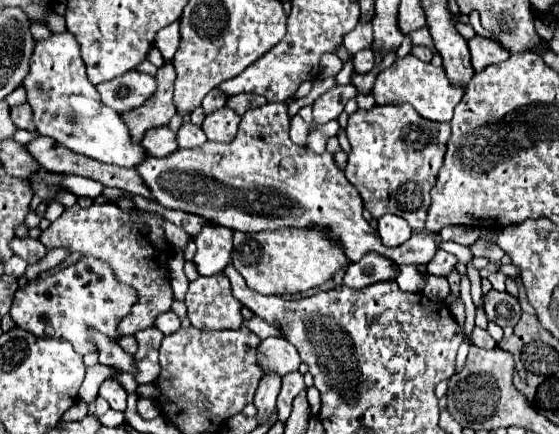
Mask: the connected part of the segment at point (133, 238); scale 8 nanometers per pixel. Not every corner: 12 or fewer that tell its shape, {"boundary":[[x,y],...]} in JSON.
{"boundary":[[73,205],[41,233],[47,251],[107,261],[139,301],[119,337],[175,301],[159,213]]}

